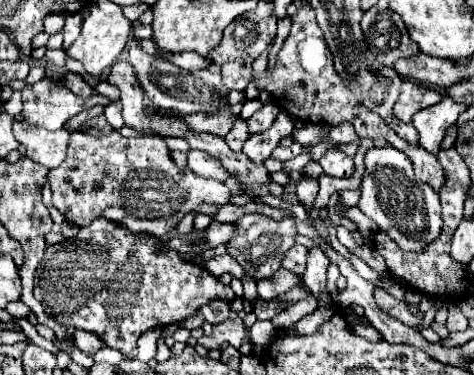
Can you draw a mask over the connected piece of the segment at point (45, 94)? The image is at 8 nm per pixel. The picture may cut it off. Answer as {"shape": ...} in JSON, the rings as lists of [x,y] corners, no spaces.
{"shape":[[[49,77],[25,87],[21,95],[23,95],[21,123],[25,123],[25,127],[45,127],[49,131],[61,129],[67,119],[89,107],[109,103],[107,97],[97,93],[91,99],[83,101],[83,97],[77,97],[67,87],[57,85],[57,81]]]}

